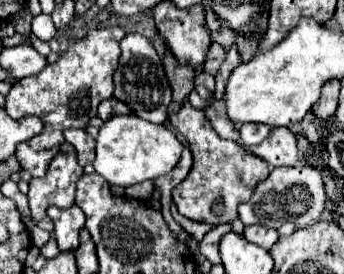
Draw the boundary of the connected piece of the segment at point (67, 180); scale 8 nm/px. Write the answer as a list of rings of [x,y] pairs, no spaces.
[[[64,142],[60,152],[50,162],[46,176],[30,180],[28,206],[32,220],[46,232],[52,232],[52,220],[48,220],[48,206],[70,208],[74,204],[76,184],[82,178],[82,166],[76,162],[74,146]]]

